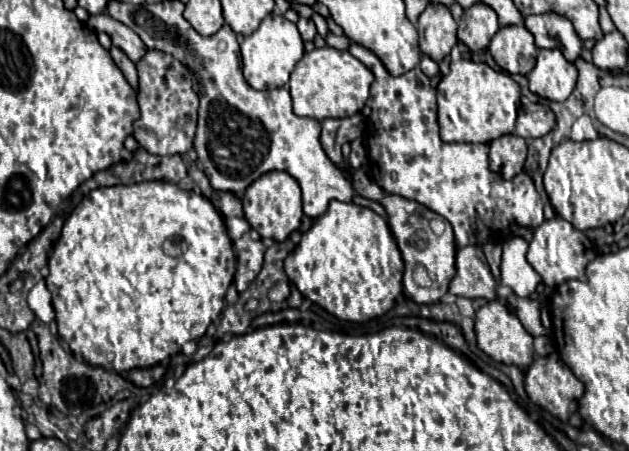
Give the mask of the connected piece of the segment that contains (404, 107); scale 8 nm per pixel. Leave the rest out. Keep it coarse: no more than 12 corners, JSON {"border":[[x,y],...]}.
{"border":[[419,67],[375,75],[363,141],[385,193],[445,217],[457,247],[545,221],[531,175],[439,137]]}

